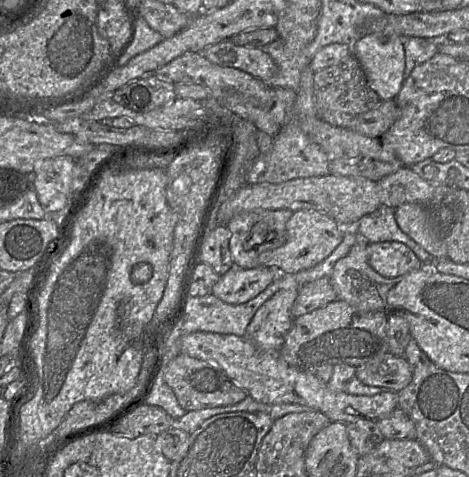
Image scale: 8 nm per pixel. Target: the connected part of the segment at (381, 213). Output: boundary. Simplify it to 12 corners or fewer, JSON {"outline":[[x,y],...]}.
{"outline":[[381,205],[354,230],[368,243],[401,242],[422,263],[434,257],[400,229],[395,208]]}

